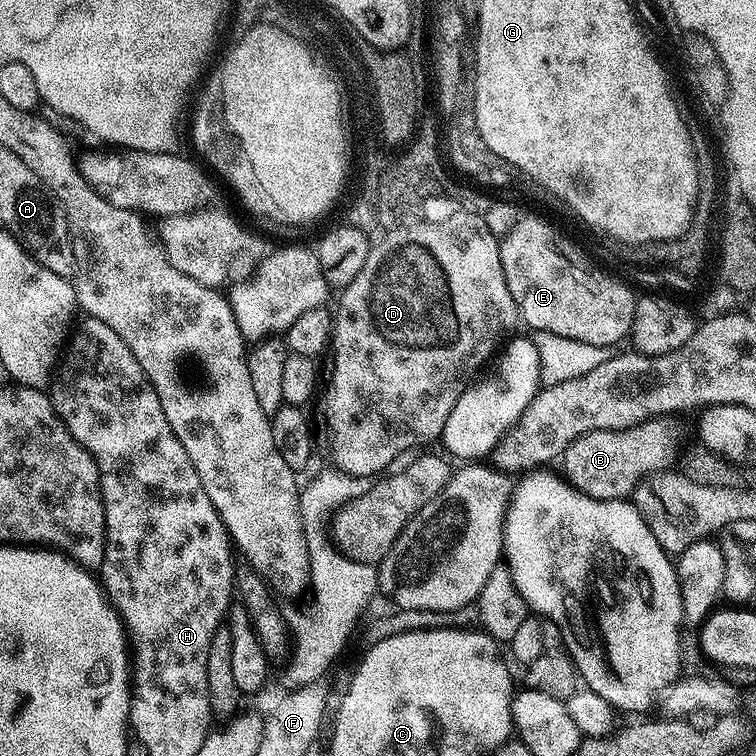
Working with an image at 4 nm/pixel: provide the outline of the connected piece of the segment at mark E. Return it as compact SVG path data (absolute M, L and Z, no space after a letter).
M524 214L518 226L500 240L502 270L519 319L523 323L525 320L533 333L562 334L562 338L590 342L590 346L612 348L619 340L627 341L634 322L637 293L632 293L623 279L615 280L607 276L603 267L576 256L565 239L552 236L548 230L544 228L544 218Z

